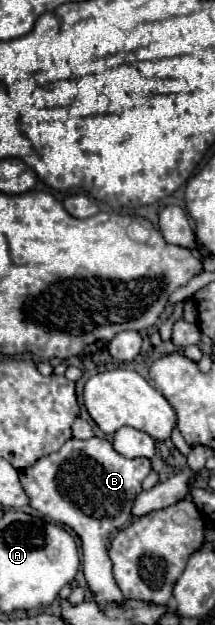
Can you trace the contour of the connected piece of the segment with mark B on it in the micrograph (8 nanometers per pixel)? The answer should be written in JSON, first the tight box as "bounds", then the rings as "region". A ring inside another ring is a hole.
{"bounds":[20,438,152,608],"region":[[[70,438],[58,452],[52,452],[44,458],[40,458],[32,468],[20,472],[20,480],[22,486],[26,490],[26,494],[30,496],[30,506],[36,508],[40,514],[48,516],[54,522],[66,524],[68,528],[72,528],[80,540],[82,540],[82,570],[84,570],[84,578],[90,590],[90,600],[96,602],[100,608],[118,604],[124,606],[126,598],[120,592],[120,588],[114,582],[112,576],[112,560],[108,556],[108,540],[112,538],[112,534],[116,530],[122,530],[130,520],[132,520],[132,504],[136,500],[136,496],[142,492],[142,480],[150,474],[152,466],[148,458],[124,458],[122,454],[118,454],[112,444],[104,438],[90,438],[90,440],[76,440]]]}

